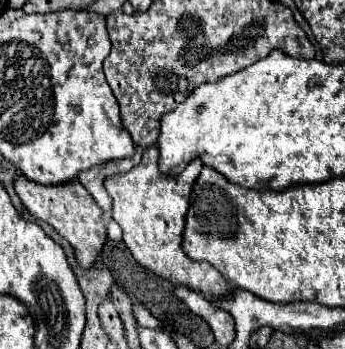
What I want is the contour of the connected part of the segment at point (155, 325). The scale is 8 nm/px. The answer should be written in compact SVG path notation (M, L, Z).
M135 303L133 305L135 307L135 319L137 319L137 323L143 327L151 327L151 329L161 329L161 323L159 323L159 319L157 317L153 317L151 313L149 313L149 309L147 307L143 307L141 303Z

